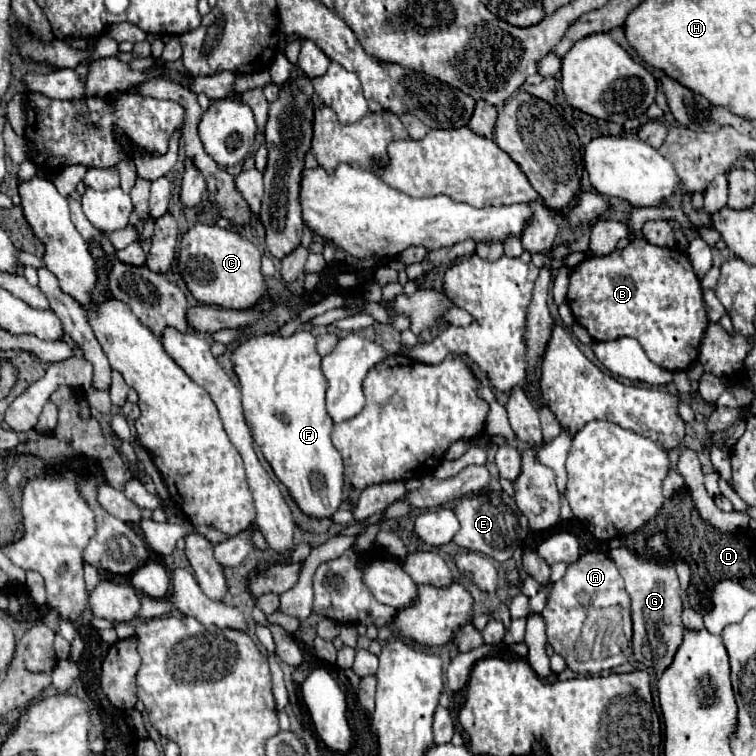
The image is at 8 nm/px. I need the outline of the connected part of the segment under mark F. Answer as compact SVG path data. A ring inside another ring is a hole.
M307 331L293 333L291 337L279 335L261 335L241 343L233 351L235 373L239 377L243 393L243 411L247 427L259 445L261 453L269 461L277 479L287 487L293 501L299 509L315 519L331 519L333 513L343 503L345 487L345 469L339 451L331 443L333 421L325 409L325 377L321 373L321 357L315 351L315 337Z

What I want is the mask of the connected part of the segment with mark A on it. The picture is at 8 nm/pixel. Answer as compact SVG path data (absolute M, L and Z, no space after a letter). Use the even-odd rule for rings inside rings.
M585 553L579 557L577 563L571 563L567 567L567 573L563 575L561 581L557 581L551 589L551 597L547 601L547 607L543 609L543 619L547 623L547 639L551 643L551 647L555 649L555 653L559 653L565 661L567 667L575 673L599 673L603 669L611 669L615 665L625 663L625 653L623 655L615 655L615 657L607 657L603 661L577 661L575 659L575 643L581 635L581 627L585 621L585 601L591 601L593 607L621 607L621 615L623 615L623 631L627 641L631 639L631 615L629 615L629 595L625 591L625 583L615 567L615 563L605 555L605 553Z

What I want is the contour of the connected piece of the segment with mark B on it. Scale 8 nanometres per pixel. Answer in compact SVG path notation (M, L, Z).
M633 239L621 251L615 249L609 255L589 257L581 261L569 275L567 303L577 323L583 325L595 341L615 341L619 337L633 337L641 343L653 363L671 373L687 371L693 363L697 363L699 345L709 325L703 289L687 253L683 253L681 249L661 249L649 245L645 239Z

